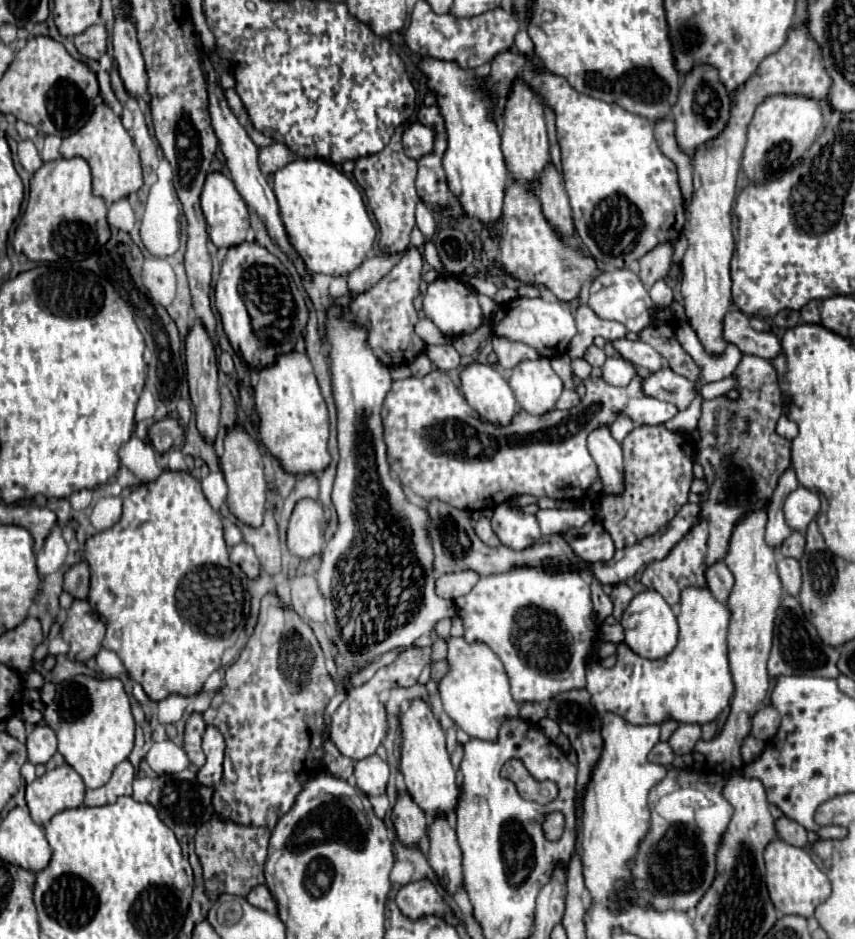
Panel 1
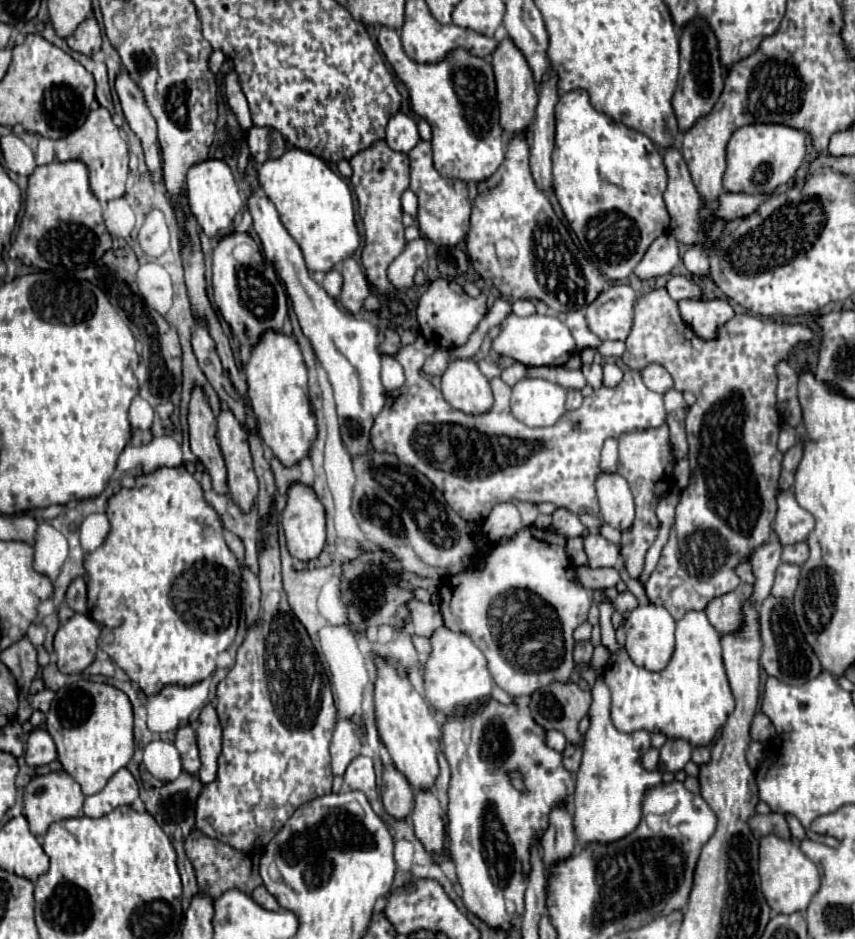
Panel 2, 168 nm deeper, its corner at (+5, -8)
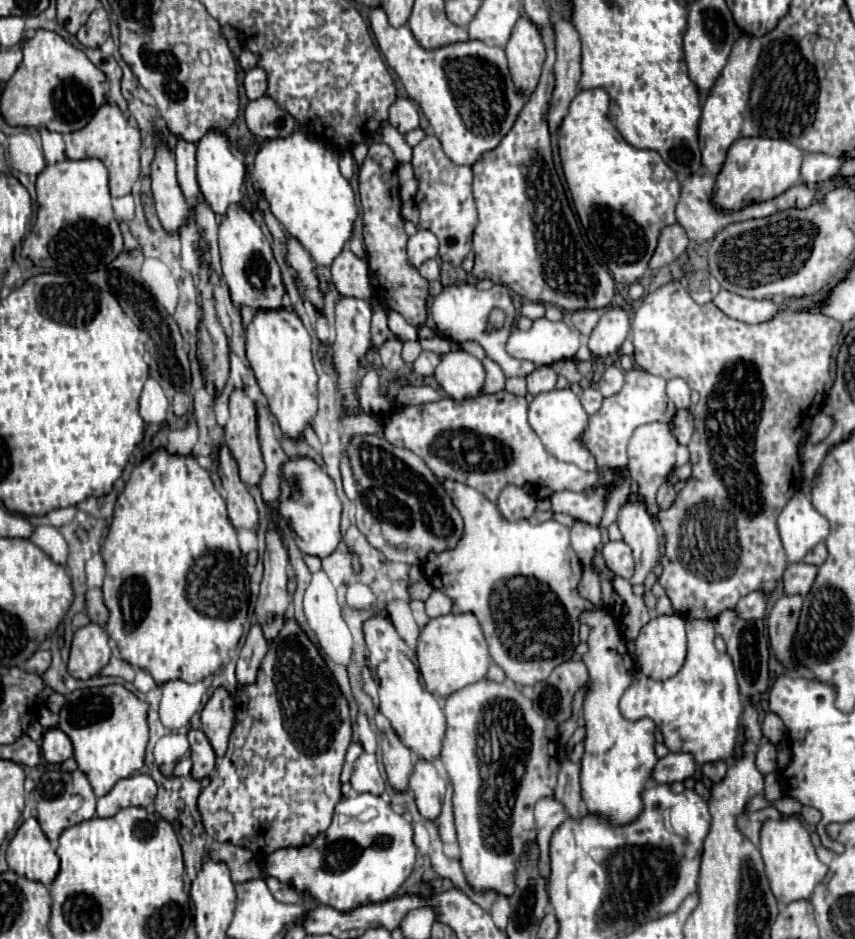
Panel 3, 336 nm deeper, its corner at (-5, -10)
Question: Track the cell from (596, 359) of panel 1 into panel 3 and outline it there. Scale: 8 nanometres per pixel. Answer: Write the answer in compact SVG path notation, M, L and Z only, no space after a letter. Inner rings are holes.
M610 365L606 367L602 379L600 379L600 393L604 397L614 395L616 391L620 391L620 387L624 385L624 371L618 365Z

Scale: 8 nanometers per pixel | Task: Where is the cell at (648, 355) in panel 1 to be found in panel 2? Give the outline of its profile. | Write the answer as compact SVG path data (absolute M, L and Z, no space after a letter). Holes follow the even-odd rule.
M660 365L646 367L642 371L642 379L644 379L648 389L652 389L652 391L656 391L660 395L664 395L666 391L670 391L674 387L674 381L672 381L670 373L664 367L660 367Z

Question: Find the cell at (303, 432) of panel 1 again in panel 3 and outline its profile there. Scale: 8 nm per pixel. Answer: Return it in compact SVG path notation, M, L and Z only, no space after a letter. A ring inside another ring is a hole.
M286 309L256 311L252 323L246 327L246 355L248 355L250 367L256 375L256 381L260 385L264 397L268 399L268 409L276 417L282 433L288 439L298 441L318 411L318 387L316 387L318 375L314 369L314 361L312 361L312 341L310 341L308 331L304 329L300 317Z

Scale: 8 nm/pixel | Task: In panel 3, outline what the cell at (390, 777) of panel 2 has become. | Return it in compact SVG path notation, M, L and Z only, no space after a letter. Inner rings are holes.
M394 731L384 733L382 737L382 751L384 751L384 767L388 775L388 783L398 791L406 793L408 791L408 781L414 771L414 755L408 747L400 743Z

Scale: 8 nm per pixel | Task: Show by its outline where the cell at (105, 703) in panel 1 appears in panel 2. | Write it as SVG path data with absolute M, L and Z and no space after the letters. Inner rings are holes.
M76 681L56 691L46 719L46 729L58 749L58 761L76 779L84 795L102 791L108 779L128 765L134 755L132 727L130 699L112 685L92 681Z

